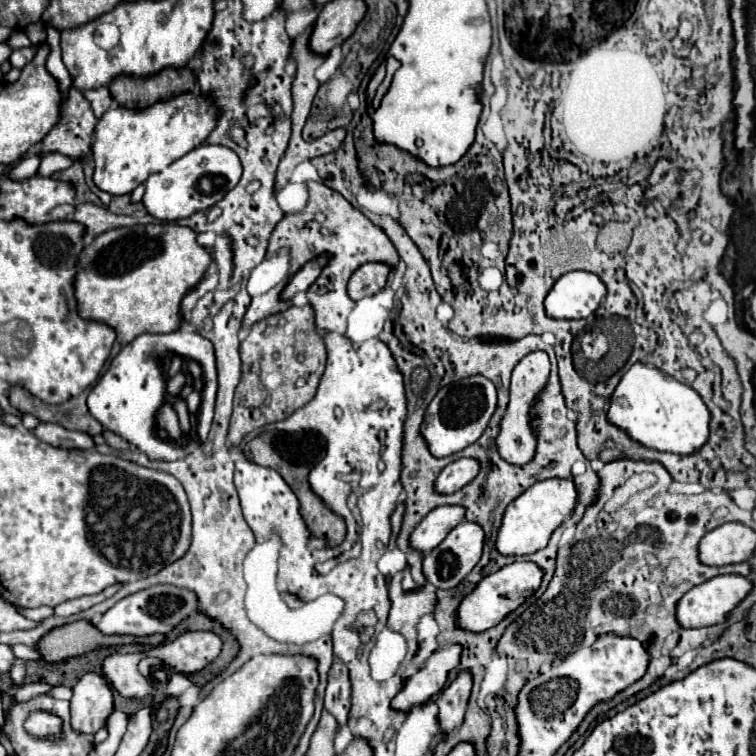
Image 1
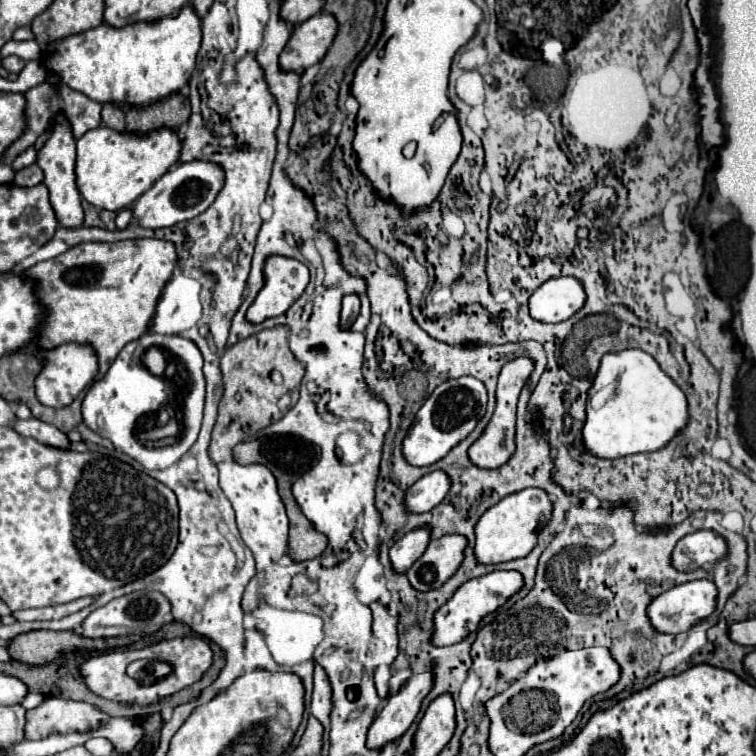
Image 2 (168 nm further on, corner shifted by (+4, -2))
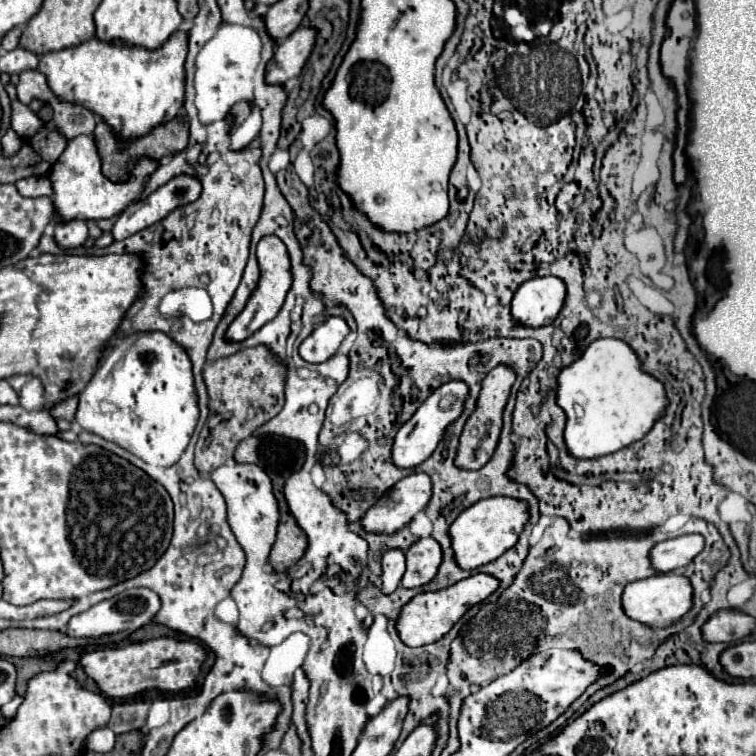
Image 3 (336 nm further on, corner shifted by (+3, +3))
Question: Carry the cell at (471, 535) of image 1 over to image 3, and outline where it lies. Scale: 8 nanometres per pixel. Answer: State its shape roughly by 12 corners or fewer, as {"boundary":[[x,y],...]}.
{"boundary":[[431,536],[405,552],[405,588],[429,584],[443,560]]}

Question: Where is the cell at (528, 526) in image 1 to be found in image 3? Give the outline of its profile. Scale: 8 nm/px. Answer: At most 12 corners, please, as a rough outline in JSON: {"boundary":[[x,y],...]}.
{"boundary":[[529,504],[469,506],[449,528],[457,564],[475,570],[517,544]]}

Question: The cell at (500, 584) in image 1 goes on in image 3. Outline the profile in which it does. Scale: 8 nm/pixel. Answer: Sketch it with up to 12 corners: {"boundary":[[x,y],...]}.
{"boundary":[[473,574],[417,594],[399,614],[407,646],[441,640],[499,580]]}

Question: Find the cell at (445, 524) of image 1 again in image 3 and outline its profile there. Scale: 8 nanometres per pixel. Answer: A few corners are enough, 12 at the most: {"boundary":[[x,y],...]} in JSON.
{"boundary":[[405,550],[381,558],[383,592],[395,592],[405,574]]}

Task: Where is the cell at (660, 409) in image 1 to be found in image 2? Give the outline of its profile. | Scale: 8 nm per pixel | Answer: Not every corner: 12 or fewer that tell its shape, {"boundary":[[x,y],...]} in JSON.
{"boundary":[[640,349],[606,353],[582,447],[664,447],[688,423],[680,387]]}

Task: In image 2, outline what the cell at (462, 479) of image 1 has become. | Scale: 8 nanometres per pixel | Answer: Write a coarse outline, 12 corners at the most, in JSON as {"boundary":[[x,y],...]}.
{"boundary":[[440,471],[420,477],[404,495],[408,513],[426,513],[448,493]]}

